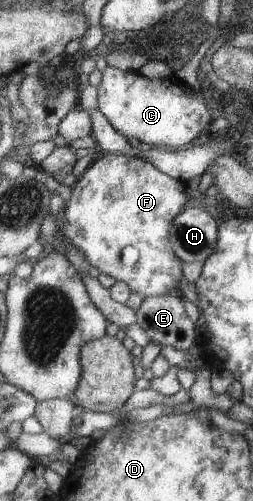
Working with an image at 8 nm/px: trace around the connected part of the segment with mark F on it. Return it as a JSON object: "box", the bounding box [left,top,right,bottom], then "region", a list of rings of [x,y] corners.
{"box":[44,153,186,298],"region":[[[99,153],[72,188],[72,196],[58,220],[55,240],[45,245],[44,249],[63,249],[63,243],[70,241],[84,252],[90,266],[115,281],[125,282],[131,292],[142,298],[164,293],[180,295],[177,284],[183,278],[182,261],[172,250],[168,229],[172,218],[182,211],[186,202],[184,185],[140,157],[130,157],[124,153]]]}

